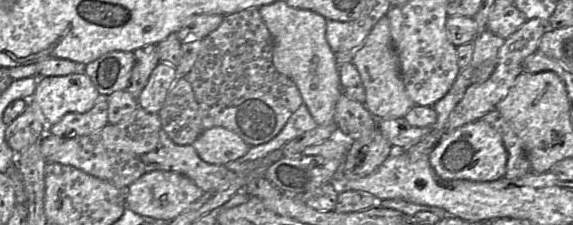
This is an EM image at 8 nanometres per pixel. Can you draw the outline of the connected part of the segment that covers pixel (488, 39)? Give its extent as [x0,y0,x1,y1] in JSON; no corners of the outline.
[470,29,505,82]

